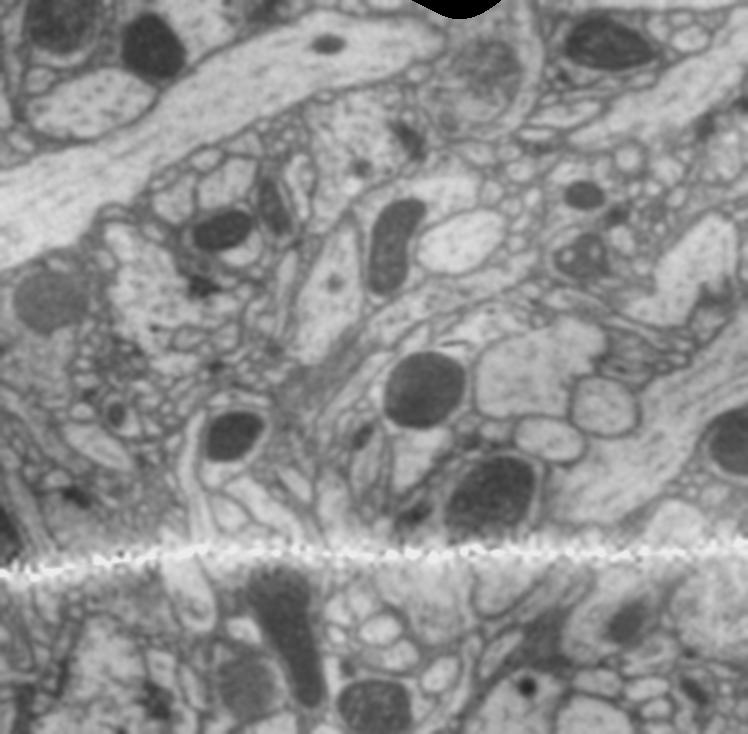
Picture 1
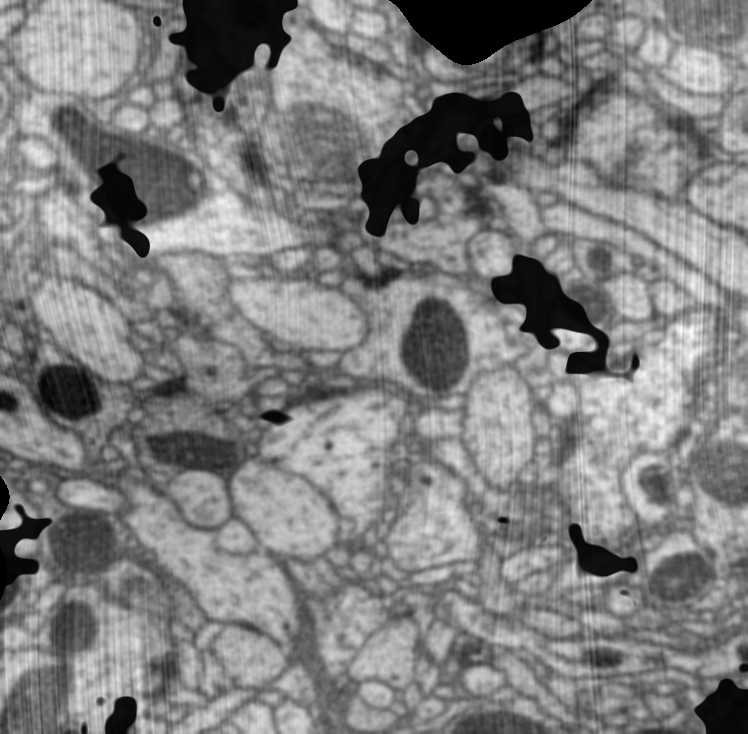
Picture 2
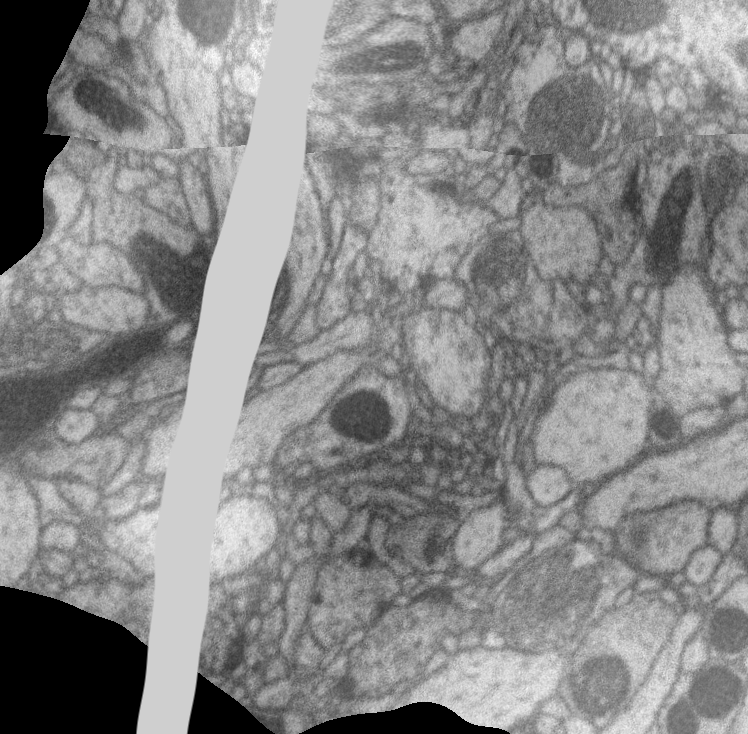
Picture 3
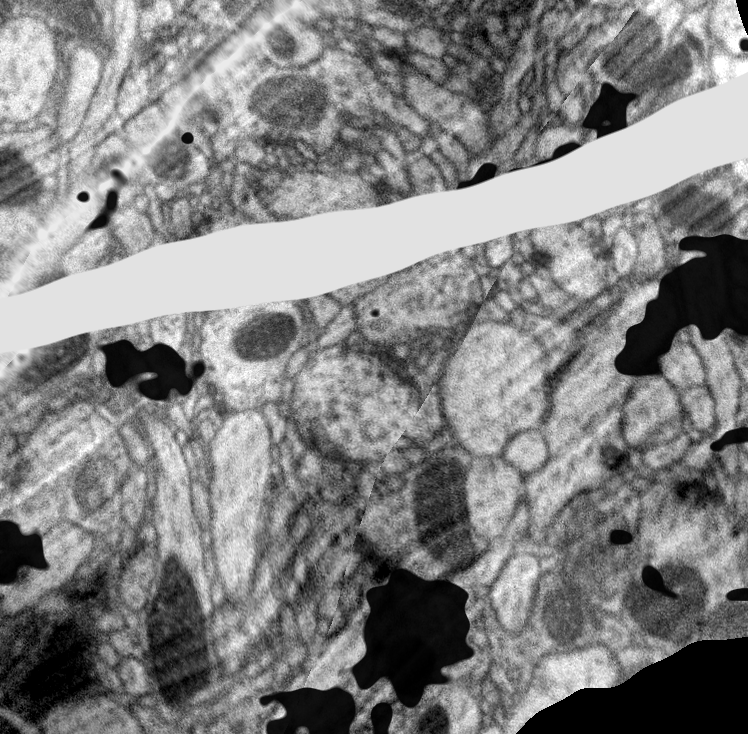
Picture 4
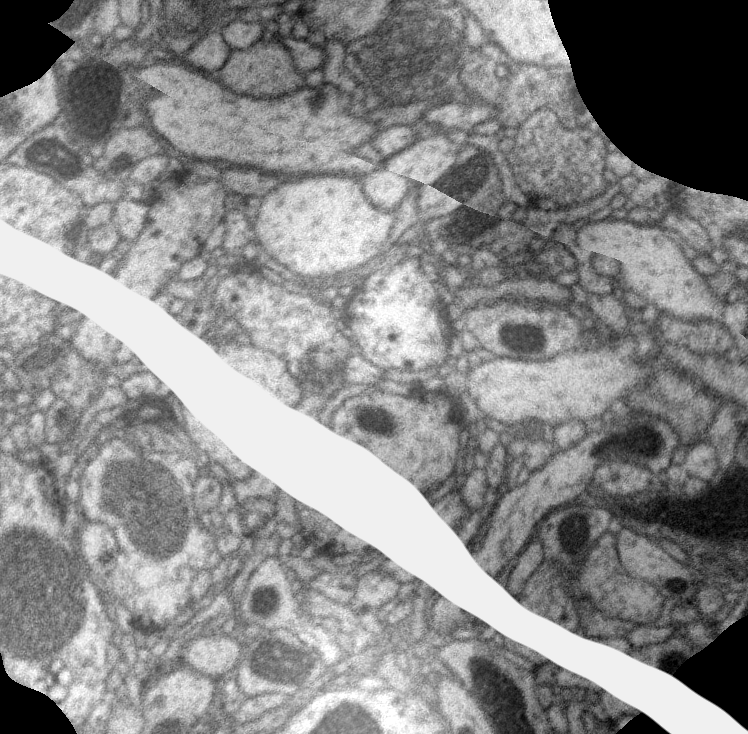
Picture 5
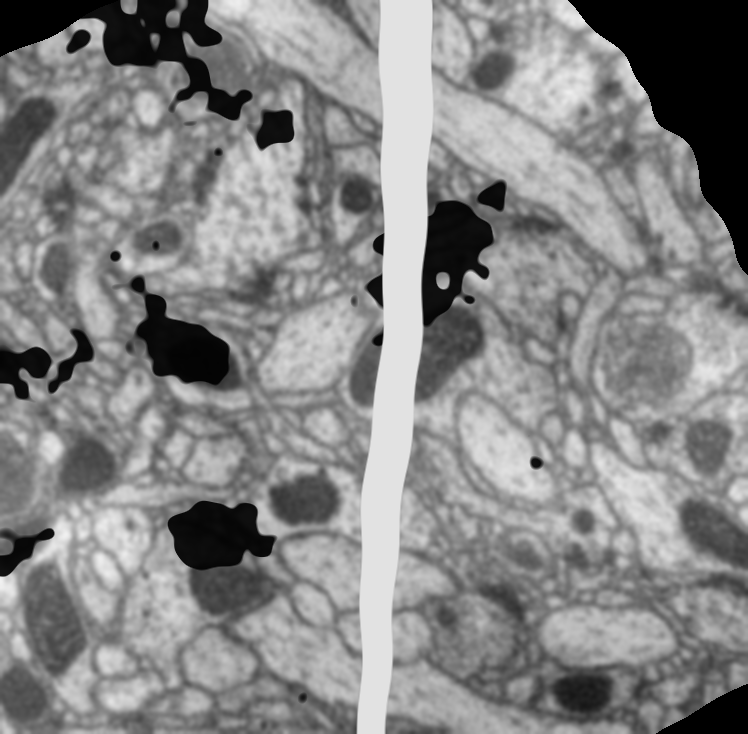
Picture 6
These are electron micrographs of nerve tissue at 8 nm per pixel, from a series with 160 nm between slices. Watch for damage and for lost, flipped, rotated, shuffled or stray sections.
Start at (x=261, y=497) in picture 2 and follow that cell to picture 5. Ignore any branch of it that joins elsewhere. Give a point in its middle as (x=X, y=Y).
(x=320, y=226)

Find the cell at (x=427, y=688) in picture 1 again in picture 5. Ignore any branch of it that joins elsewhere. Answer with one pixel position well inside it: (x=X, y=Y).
(x=211, y=51)

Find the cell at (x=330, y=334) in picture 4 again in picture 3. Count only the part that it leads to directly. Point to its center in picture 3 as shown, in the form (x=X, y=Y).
(x=453, y=293)

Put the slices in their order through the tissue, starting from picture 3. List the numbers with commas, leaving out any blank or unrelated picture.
3, 5, 4, 2, 6, 1

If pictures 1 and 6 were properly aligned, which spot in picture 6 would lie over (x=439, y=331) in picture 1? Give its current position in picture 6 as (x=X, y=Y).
(x=348, y=465)

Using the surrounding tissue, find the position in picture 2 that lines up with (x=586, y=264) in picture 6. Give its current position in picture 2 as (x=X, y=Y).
(x=441, y=172)

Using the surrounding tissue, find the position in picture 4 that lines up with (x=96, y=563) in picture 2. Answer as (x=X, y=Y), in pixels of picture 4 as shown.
(x=579, y=602)

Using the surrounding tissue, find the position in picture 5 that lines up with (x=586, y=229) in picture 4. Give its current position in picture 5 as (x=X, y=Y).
(x=157, y=207)

